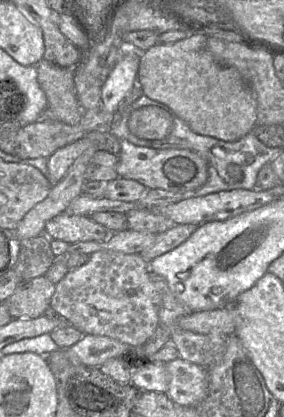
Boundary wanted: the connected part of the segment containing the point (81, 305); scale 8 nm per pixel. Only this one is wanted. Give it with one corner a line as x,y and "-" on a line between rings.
99,250
90,255
84,265
68,271
55,285
49,308
62,315
66,323
84,335
107,336
133,347
144,346
159,326
161,292
150,278
149,263
141,254
125,254
112,250

